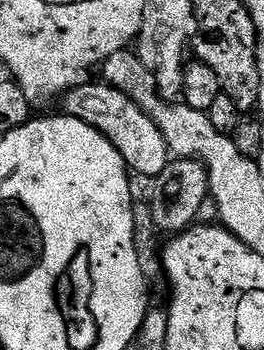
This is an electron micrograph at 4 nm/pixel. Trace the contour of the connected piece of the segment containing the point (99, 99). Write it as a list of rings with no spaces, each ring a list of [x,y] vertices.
[[[99,80],[94,86],[77,86],[63,95],[59,105],[65,109],[62,111],[68,117],[83,120],[83,124],[95,128],[104,138],[111,140],[119,156],[123,156],[126,167],[134,175],[142,174],[146,180],[152,180],[160,176],[163,168],[167,168],[171,155],[163,132],[157,127],[155,120],[151,120],[151,116],[147,116],[147,112],[143,112],[143,108],[135,104],[135,100],[113,86]]]

